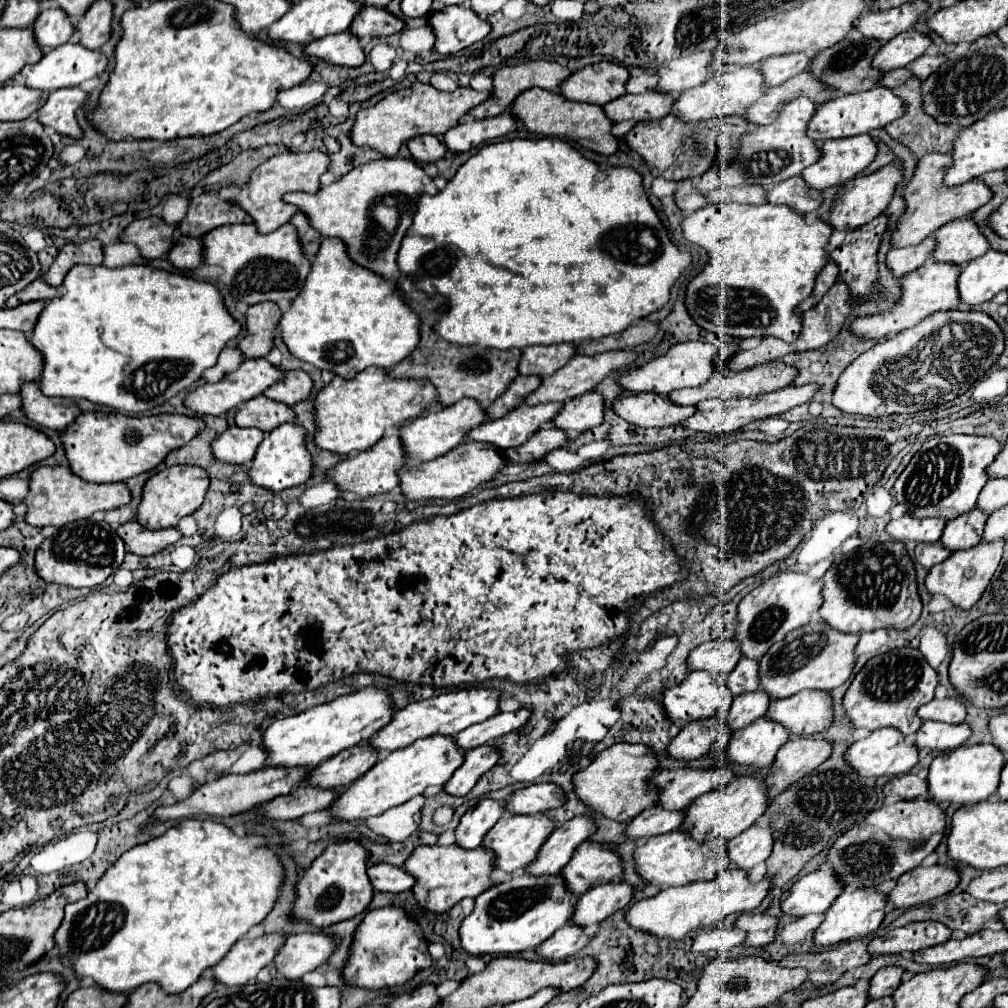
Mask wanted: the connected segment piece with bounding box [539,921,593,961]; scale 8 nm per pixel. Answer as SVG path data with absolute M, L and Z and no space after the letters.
M569 921L559 931L555 931L555 935L551 935L547 941L539 945L539 955L545 961L563 961L581 951L591 939L591 933L587 935L583 927Z

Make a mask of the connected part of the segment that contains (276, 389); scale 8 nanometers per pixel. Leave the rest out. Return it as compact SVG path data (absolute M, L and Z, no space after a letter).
M285 371L279 383L273 383L271 387L267 387L267 391L263 391L263 395L267 395L269 399L285 405L295 405L307 399L309 393L311 393L311 379L303 371Z

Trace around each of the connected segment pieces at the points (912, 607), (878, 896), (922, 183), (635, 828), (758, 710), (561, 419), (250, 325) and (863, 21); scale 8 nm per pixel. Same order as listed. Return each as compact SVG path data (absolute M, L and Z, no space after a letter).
M903 541L865 543L853 553L839 555L823 581L825 601L819 615L825 623L831 623L831 627L843 633L865 633L883 627L907 629L919 619L923 609L917 591L915 565L907 555Z
M859 889L859 891L845 891L841 893L831 909L827 911L827 917L823 925L815 931L815 945L817 947L831 947L847 939L857 939L863 935L869 935L879 929L881 921L885 919L887 909L887 895L879 893L875 889Z
M927 153L923 155L917 165L911 181L903 189L903 201L905 201L905 211L897 219L897 227L891 233L891 245L893 247L909 247L909 245L919 245L925 237L929 237L933 231L937 231L941 225L957 221L961 217L967 217L981 205L985 205L991 199L991 191L987 185L979 181L965 183L963 187L951 187L947 191L935 191L939 187L939 179L943 177L943 167L947 167L947 155L943 153Z
M653 805L647 811L641 811L627 827L627 835L633 839L653 837L659 833L675 831L681 827L685 819L685 811L669 811L661 805Z
M763 689L747 691L747 693L737 695L733 699L733 705L731 705L731 711L729 711L729 717L727 717L729 727L733 731L737 731L739 727L745 727L747 723L753 723L755 719L759 719L761 715L767 713L769 703L771 703L771 697Z
M585 393L567 401L561 411L555 415L553 425L557 429L587 431L597 427L603 421L603 397L599 393Z
M271 301L251 305L245 313L247 335L239 341L237 349L245 359L265 357L273 347L273 329L279 323L279 307Z
M913 1L913 3L905 3L889 11L865 13L859 19L855 19L853 29L861 31L861 35L867 39L887 43L895 35L903 31L911 31L917 23L917 17L921 17L927 9L929 5L925 1Z

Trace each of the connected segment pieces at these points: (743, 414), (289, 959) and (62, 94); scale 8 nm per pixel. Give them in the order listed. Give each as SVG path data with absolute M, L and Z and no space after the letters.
M809 383L809 385L803 385L803 387L787 385L783 389L759 395L757 399L755 397L727 399L727 401L723 401L723 399L705 399L705 401L697 403L695 415L691 415L689 419L681 421L681 427L689 429L689 431L703 431L703 433L709 433L709 435L729 433L729 431L735 431L735 429L747 425L747 423L753 423L753 421L759 421L759 419L765 419L765 417L773 417L773 415L785 413L785 411L789 411L789 409L793 409L797 405L803 405L807 401L811 401L811 397L815 393L817 393L817 385Z
M299 933L289 935L283 949L277 953L275 963L287 979L299 979L305 973L323 965L341 943L337 935L327 933Z
M81 87L57 89L49 95L43 109L39 109L39 121L61 135L81 139L83 131L77 123L77 109L81 109L87 99L89 93L85 93Z

